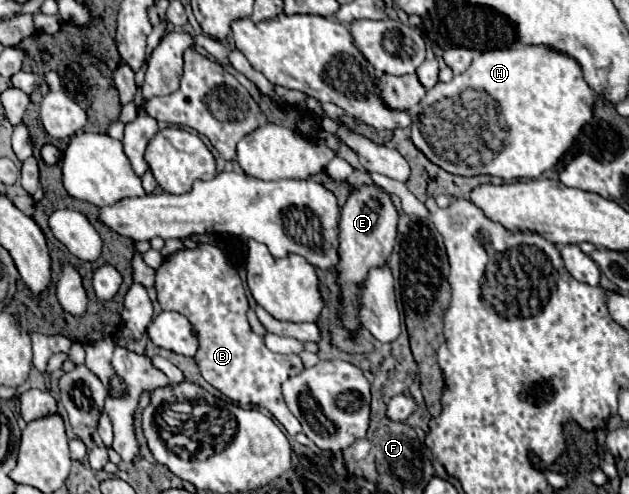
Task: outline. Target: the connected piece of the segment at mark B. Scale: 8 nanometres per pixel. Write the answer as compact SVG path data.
M199 245L195 251L185 249L165 257L163 265L157 269L155 289L163 311L177 311L195 325L199 337L195 361L203 379L241 405L267 409L289 435L297 435L301 423L287 409L281 395L281 383L295 371L301 373L303 363L297 355L269 351L263 337L251 331L245 317L249 303L238 270L230 265L223 251L215 245Z

